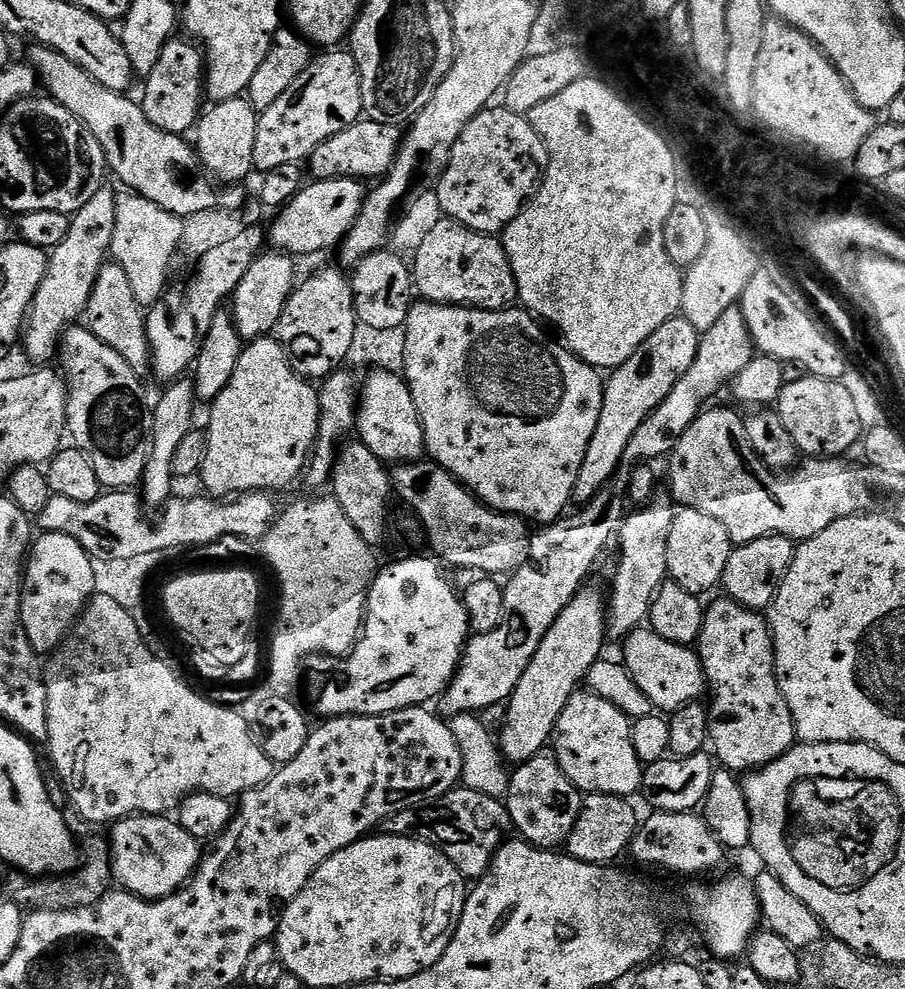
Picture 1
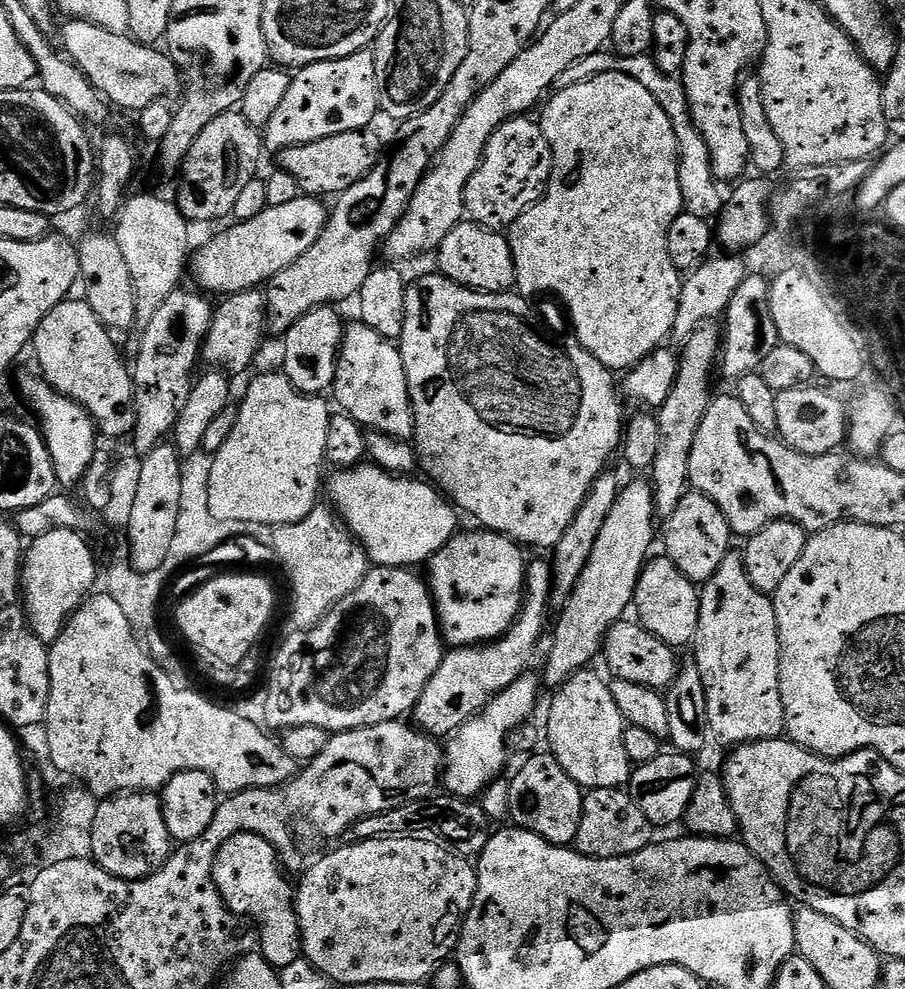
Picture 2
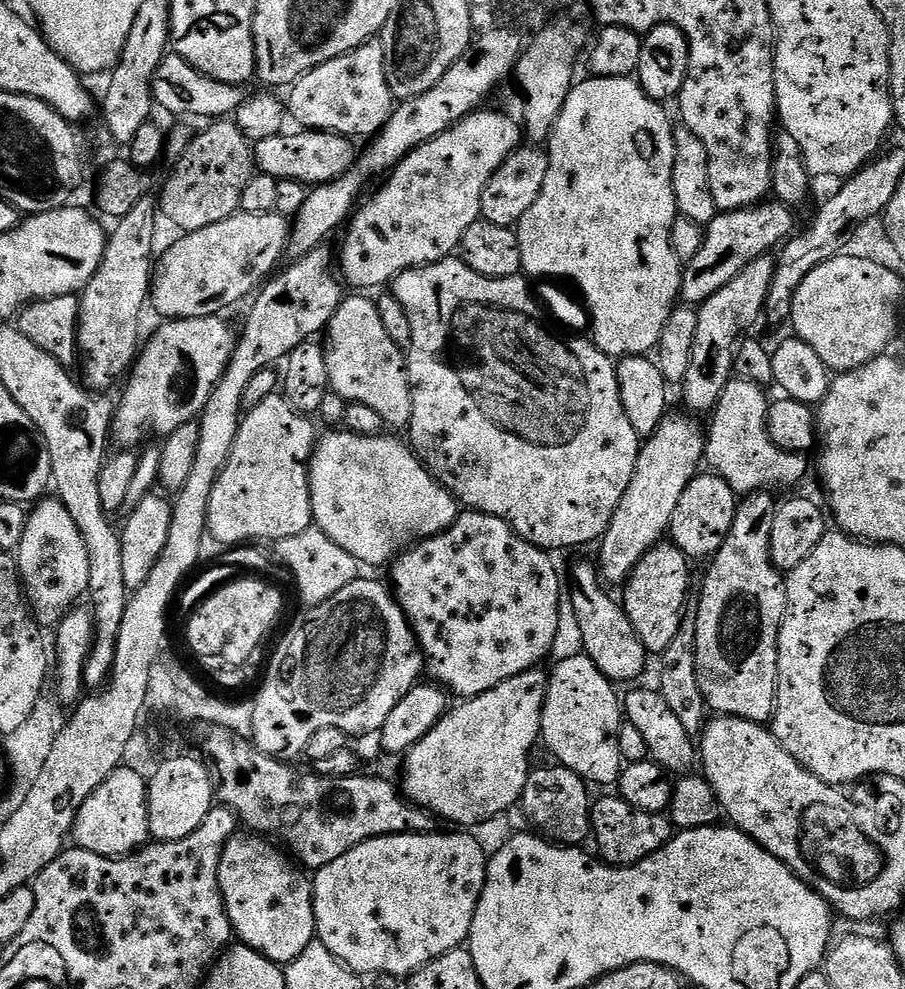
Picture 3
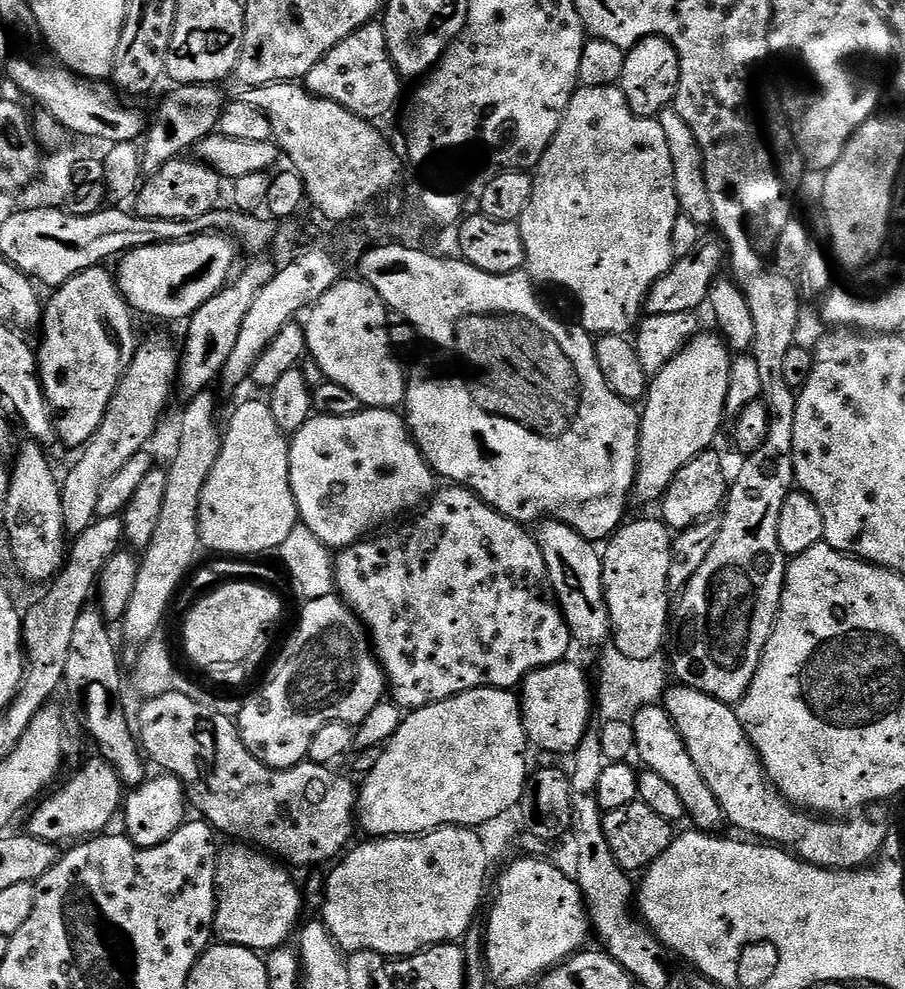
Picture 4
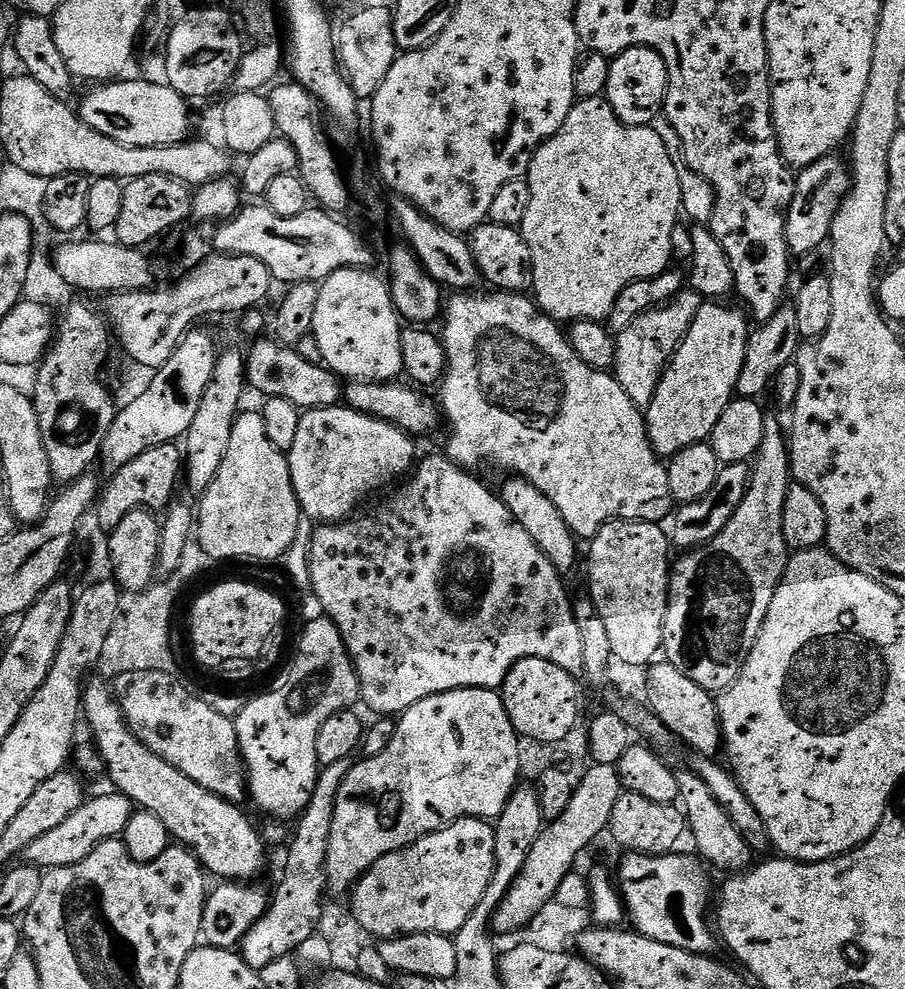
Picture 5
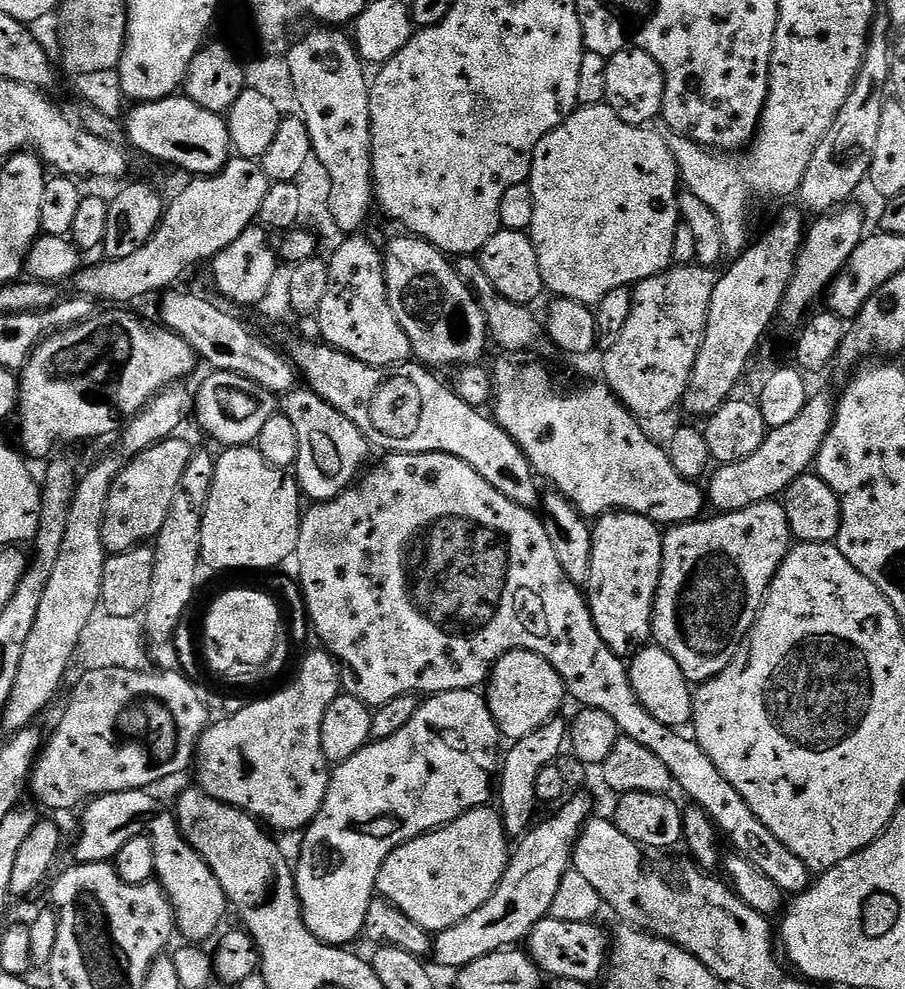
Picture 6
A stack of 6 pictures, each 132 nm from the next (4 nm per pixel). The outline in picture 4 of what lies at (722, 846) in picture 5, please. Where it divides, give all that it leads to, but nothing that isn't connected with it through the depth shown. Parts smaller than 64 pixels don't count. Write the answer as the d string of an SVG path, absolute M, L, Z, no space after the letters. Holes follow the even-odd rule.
M659 703L646 705L637 711L636 717L631 720L636 739L635 755L640 756L647 771L658 774L678 790L678 798L682 798L685 813L690 817L697 829L709 834L725 827L726 817L718 798L714 796L714 790L706 784L706 778L698 774L698 766L694 766L694 758L690 758L690 750L686 750L686 742L682 742L682 734L674 726L670 714Z

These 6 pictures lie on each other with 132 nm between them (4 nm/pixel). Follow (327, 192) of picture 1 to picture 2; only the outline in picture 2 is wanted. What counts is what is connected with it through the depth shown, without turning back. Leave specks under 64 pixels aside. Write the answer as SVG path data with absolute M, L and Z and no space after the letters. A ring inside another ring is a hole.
M301 195L294 202L265 208L257 217L233 223L233 228L220 230L217 236L194 252L190 260L190 276L201 284L205 293L231 294L247 292L267 285L274 274L286 270L322 234L328 221L325 201L315 196Z

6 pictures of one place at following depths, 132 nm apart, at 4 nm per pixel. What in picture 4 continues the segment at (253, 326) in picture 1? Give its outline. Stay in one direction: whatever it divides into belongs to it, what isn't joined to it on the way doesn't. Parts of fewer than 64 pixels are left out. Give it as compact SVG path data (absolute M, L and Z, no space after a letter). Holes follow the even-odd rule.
M141 343L136 349L136 356L133 358L129 372L124 376L124 380L117 388L113 396L112 404L109 406L105 420L101 428L96 432L96 436L83 447L79 453L80 461L68 472L68 477L63 477L60 493L62 494L62 514L64 515L64 526L69 537L80 536L90 525L98 519L98 498L102 498L102 490L106 490L106 482L130 462L139 452L145 451L149 446L148 439L156 432L156 427L160 424L160 419L164 416L164 411L168 408L168 399L172 396L172 388L177 387L178 373L180 371L180 356L168 344L144 344Z

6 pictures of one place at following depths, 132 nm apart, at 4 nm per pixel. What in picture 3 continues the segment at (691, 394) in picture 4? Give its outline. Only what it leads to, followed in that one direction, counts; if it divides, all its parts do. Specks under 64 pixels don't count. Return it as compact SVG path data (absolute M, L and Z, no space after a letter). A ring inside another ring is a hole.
M680 416L677 420L665 419L664 423L658 426L655 434L643 441L640 457L634 470L634 478L630 478L630 486L626 494L622 494L622 502L618 502L618 510L598 544L598 549L600 548L598 571L609 585L623 585L635 570L637 561L649 549L665 539L670 522L674 518L674 510L678 507L678 498L682 498L682 490L686 490L688 483L701 471L702 461L705 459L706 432L702 424L700 428L698 421L691 420L691 418L696 418L688 416Z

